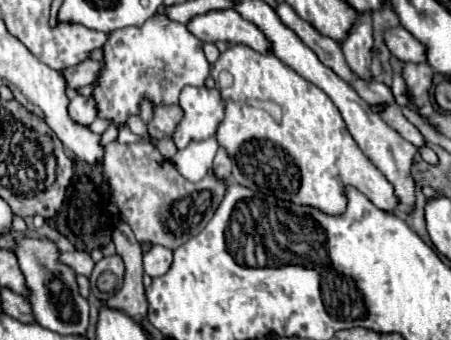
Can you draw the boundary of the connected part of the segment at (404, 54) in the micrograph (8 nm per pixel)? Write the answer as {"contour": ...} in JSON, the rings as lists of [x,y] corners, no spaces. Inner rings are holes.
{"contour":[[[394,27],[394,29],[386,29],[384,31],[384,43],[390,49],[390,53],[400,59],[402,63],[422,63],[426,61],[424,55],[424,45],[420,41],[416,41],[406,29],[402,27]]]}

